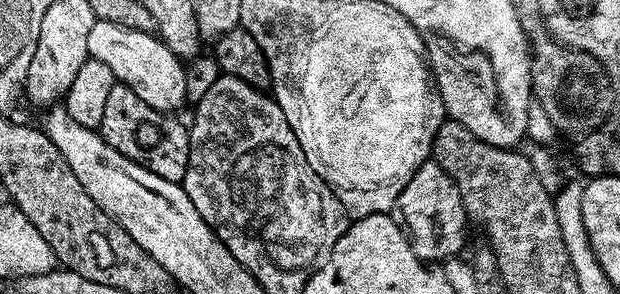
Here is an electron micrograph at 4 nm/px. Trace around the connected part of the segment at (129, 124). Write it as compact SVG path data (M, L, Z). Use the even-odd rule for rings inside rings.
M114 83L111 95L107 95L99 132L107 143L111 143L111 147L115 147L115 151L127 155L127 159L147 167L147 171L155 171L155 175L163 175L163 179L181 183L189 166L189 130L175 118L173 113L162 113L143 103L131 87Z

